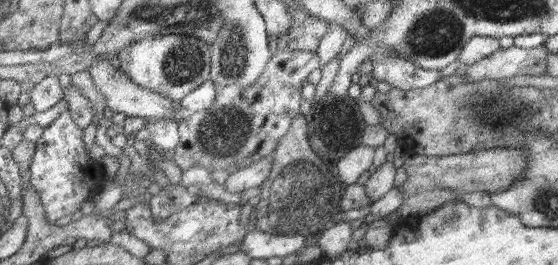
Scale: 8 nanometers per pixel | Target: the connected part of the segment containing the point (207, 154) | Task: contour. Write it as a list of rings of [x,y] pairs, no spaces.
[[[284,48],[269,59],[265,72],[253,86],[241,88],[238,84],[219,89],[213,106],[201,112],[191,113],[180,123],[180,143],[171,157],[181,170],[189,170],[195,165],[213,170],[234,173],[246,166],[271,155],[279,141],[289,132],[295,118],[301,114],[301,90],[311,72],[321,68],[321,60],[315,52],[303,52]]]

